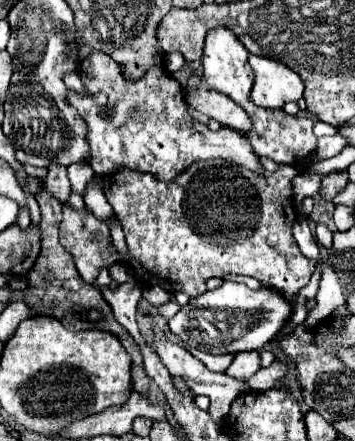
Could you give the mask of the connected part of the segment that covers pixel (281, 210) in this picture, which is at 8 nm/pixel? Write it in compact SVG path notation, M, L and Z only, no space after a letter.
M206 160L196 162L186 168L174 182L158 182L140 172L122 170L110 174L108 194L114 214L122 222L128 258L132 276L140 282L142 288L160 284L166 292L184 292L190 298L206 292L208 278L224 278L226 274L244 274L262 282L262 286L276 290L290 304L296 302L296 292L308 284L314 274L314 260L306 258L294 236L292 224L298 218L296 206L292 208L292 178L298 174L296 166L280 164L276 172L250 172L228 160Z

